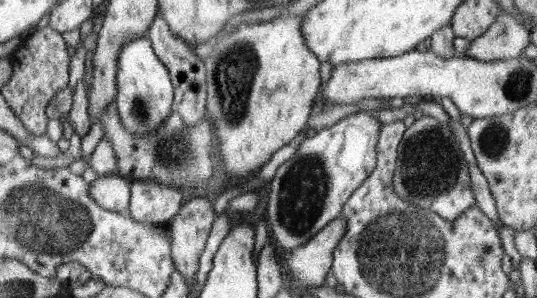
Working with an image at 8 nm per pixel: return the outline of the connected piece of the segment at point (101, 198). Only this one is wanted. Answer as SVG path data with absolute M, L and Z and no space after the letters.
M100 175L100 179L90 185L90 197L102 209L126 215L130 205L130 181L118 175Z

